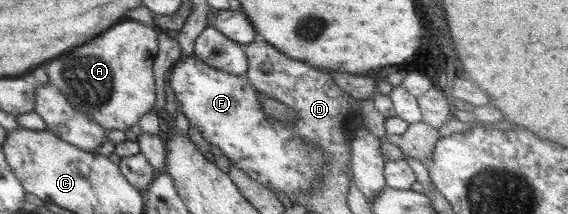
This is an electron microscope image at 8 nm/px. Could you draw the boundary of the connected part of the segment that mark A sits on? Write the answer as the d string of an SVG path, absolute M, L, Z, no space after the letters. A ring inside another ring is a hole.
M126 18L120 23L103 32L101 36L89 40L75 50L63 52L57 60L45 62L43 68L48 74L49 82L53 83L72 102L77 112L95 120L107 133L111 130L122 130L135 126L155 106L155 79L152 69L158 54L157 29L147 24Z

